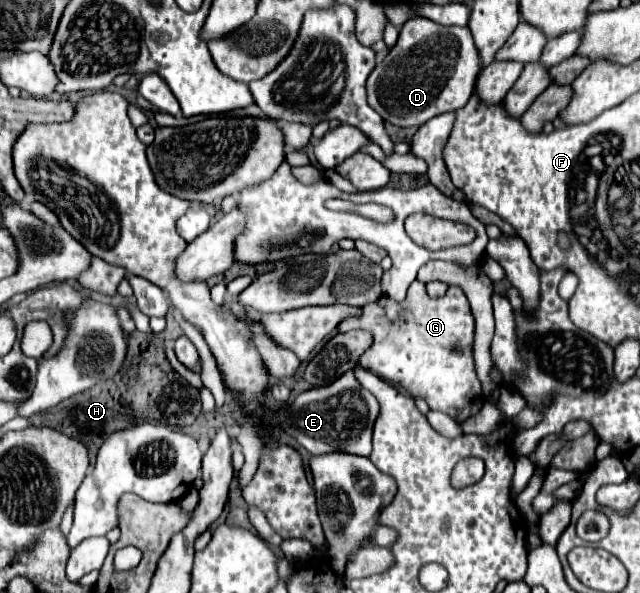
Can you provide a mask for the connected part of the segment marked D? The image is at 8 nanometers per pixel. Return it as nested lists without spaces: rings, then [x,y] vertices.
[[[411,17],[403,23],[389,55],[371,71],[367,101],[383,121],[397,127],[421,127],[441,113],[461,109],[473,93],[479,71],[479,53],[467,27],[443,27],[425,17]]]

